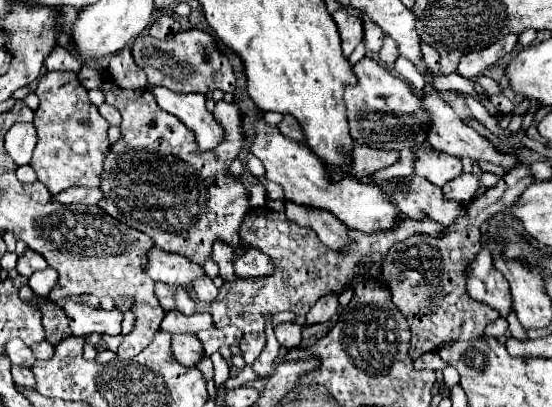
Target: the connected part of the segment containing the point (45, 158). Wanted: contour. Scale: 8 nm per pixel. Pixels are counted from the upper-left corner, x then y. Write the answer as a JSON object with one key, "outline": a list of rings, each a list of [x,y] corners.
{"outline":[[[73,71],[45,73],[35,89],[41,105],[35,111],[33,125],[37,129],[37,147],[33,151],[31,167],[37,179],[57,195],[69,187],[99,187],[103,163],[109,155],[111,143],[107,137],[109,123],[101,117],[97,107],[89,101],[87,89],[79,83]]]}

